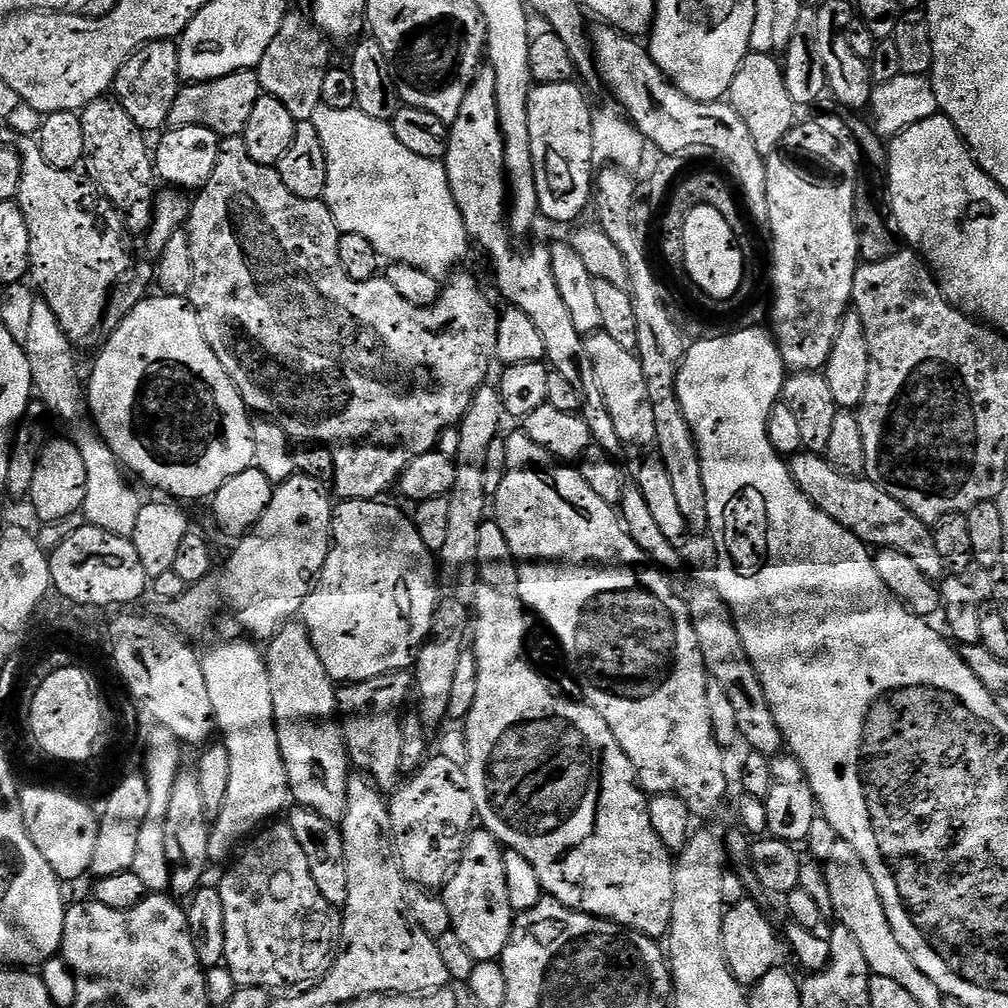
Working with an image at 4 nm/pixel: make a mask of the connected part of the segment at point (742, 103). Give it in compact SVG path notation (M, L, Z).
M749 51L727 94L732 108L738 110L742 122L746 122L746 128L754 138L754 144L766 158L776 151L782 138L786 138L786 134L798 124L796 120L798 105L790 96L790 90L786 88L781 61L777 57L775 60L774 57L775 55L767 52Z

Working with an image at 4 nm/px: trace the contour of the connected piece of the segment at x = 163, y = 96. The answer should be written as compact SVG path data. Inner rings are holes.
M155 40L143 44L124 63L122 70L116 76L114 96L120 101L126 114L134 118L141 132L159 133L169 127L170 110L174 110L174 98L178 98L181 87L179 47L171 40Z

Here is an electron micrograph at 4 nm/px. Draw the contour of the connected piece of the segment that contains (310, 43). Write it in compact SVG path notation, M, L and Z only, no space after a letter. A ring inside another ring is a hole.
M296 10L289 11L282 26L278 26L278 34L274 34L274 42L270 42L266 54L262 54L258 69L261 89L267 95L278 98L297 122L311 120L322 106L322 82L326 79L328 69L334 64L333 45L329 37L305 16Z

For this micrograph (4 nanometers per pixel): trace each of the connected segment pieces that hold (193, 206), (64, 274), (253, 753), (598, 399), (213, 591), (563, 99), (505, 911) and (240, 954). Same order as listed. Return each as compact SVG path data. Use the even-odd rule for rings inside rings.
M226 136L221 139L220 153L218 154L218 162L214 166L214 174L204 187L195 193L196 201L193 199L190 204L190 211L186 221L186 231L190 238L190 254L193 255L194 261L194 286L192 287L192 295L190 297L192 304L196 308L198 318L202 322L202 330L204 337L214 350L214 354L222 366L226 370L226 374L230 374L230 378L234 382L234 386L238 390L238 394L242 394L244 405L253 413L259 414L261 417L269 420L274 420L278 426L282 426L282 430L286 430L289 440L293 442L311 442L314 444L322 444L329 448L334 458L334 485L335 495L341 501L345 500L380 500L383 497L383 492L388 492L397 487L400 475L406 470L406 466L410 466L410 462L414 462L414 458L418 458L422 454L433 451L437 447L436 444L440 440L440 435L447 430L448 427L459 425L460 419L466 414L466 410L470 406L470 402L474 398L474 394L479 390L480 385L489 379L488 376L488 356L490 360L490 350L495 349L498 342L498 328L500 326L500 312L495 308L490 301L484 297L484 292L480 289L480 284L472 276L460 276L457 280L449 279L443 285L440 297L429 308L419 308L414 306L402 294L398 294L398 290L394 290L394 286L390 286L387 278L377 278L375 280L355 280L350 278L350 274L346 274L346 270L342 266L342 258L338 258L338 242L341 238L340 227L334 222L334 218L330 214L328 205L323 199L307 200L306 198L298 198L298 194L290 194L290 190L286 190L286 182L282 182L279 171L271 164L259 164L254 162L254 158L250 158L250 150L246 150L246 142L243 136Z
M17 139L14 147L22 158L22 186L18 203L22 214L25 215L26 227L30 234L28 276L35 291L50 306L50 310L54 310L69 340L73 345L80 346L83 340L88 340L96 331L101 331L104 312L108 308L112 293L129 275L128 252L124 249L126 224L119 215L112 214L108 224L100 228L100 216L96 213L98 189L96 183L87 174L80 173L79 176L79 171L50 166L50 162L42 158L42 150L35 139Z
M243 639L218 645L202 660L212 713L216 715L219 735L224 735L222 743L230 754L230 786L226 786L226 802L218 809L210 834L208 859L212 862L226 859L239 840L247 841L257 829L276 818L271 816L280 811L281 815L290 804L288 775L278 746L268 662L265 653L261 649L259 652L251 639Z
M490 66L481 67L472 80L468 88L466 98L462 98L462 110L458 110L458 118L454 118L448 130L448 149L442 161L450 190L456 205L458 206L464 225L469 237L473 241L480 243L482 251L488 255L488 260L492 263L492 272L496 275L496 288L508 299L507 303L513 308L521 308L530 318L534 318L534 324L542 333L542 340L546 342L544 355L551 371L562 373L569 382L574 382L580 388L580 393L584 399L582 415L586 426L590 426L590 434L595 447L601 452L616 458L622 451L622 445L618 438L618 429L614 427L614 422L610 419L610 410L606 408L606 398L602 396L602 386L598 384L598 378L594 372L594 362L588 353L588 342L585 333L574 326L574 317L570 314L570 309L566 306L566 298L562 296L562 290L554 276L552 269L552 250L551 247L536 244L533 248L524 248L519 252L512 243L513 237L510 235L508 227L508 181L504 170L506 154L504 153L504 139L500 129L500 118L498 116L498 98L496 97L496 78L494 70Z
M291 476L284 484L275 485L270 506L247 536L239 537L232 557L218 575L191 585L182 598L163 605L163 619L185 637L200 636L216 620L224 604L240 619L249 637L267 642L278 634L283 624L301 615L314 581L324 569L332 542L334 500L320 481Z
M576 82L566 84L536 84L530 94L530 154L534 154L534 178L538 182L540 216L556 224L568 224L584 211L589 211L594 200L594 138L592 137L593 105L588 105Z
M473 831L455 872L448 877L448 882L442 889L446 910L450 910L452 931L458 934L466 950L470 950L478 962L499 961L512 937L514 913L506 880L504 854L505 849L500 841L494 839L489 832Z
M276 823L265 827L247 845L249 848L241 854L240 861L218 881L222 906L226 909L224 964L241 988L284 990L287 984L311 986L332 969L342 944L341 913L322 898L322 890L318 890L318 882L314 882L314 874L310 874L306 850L302 850L302 842L294 838L294 830L287 823Z

